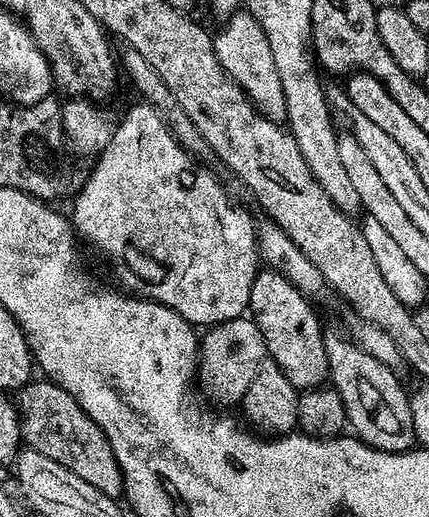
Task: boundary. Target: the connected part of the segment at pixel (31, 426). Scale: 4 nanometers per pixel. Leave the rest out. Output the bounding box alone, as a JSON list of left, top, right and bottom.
[19,378,124,498]

